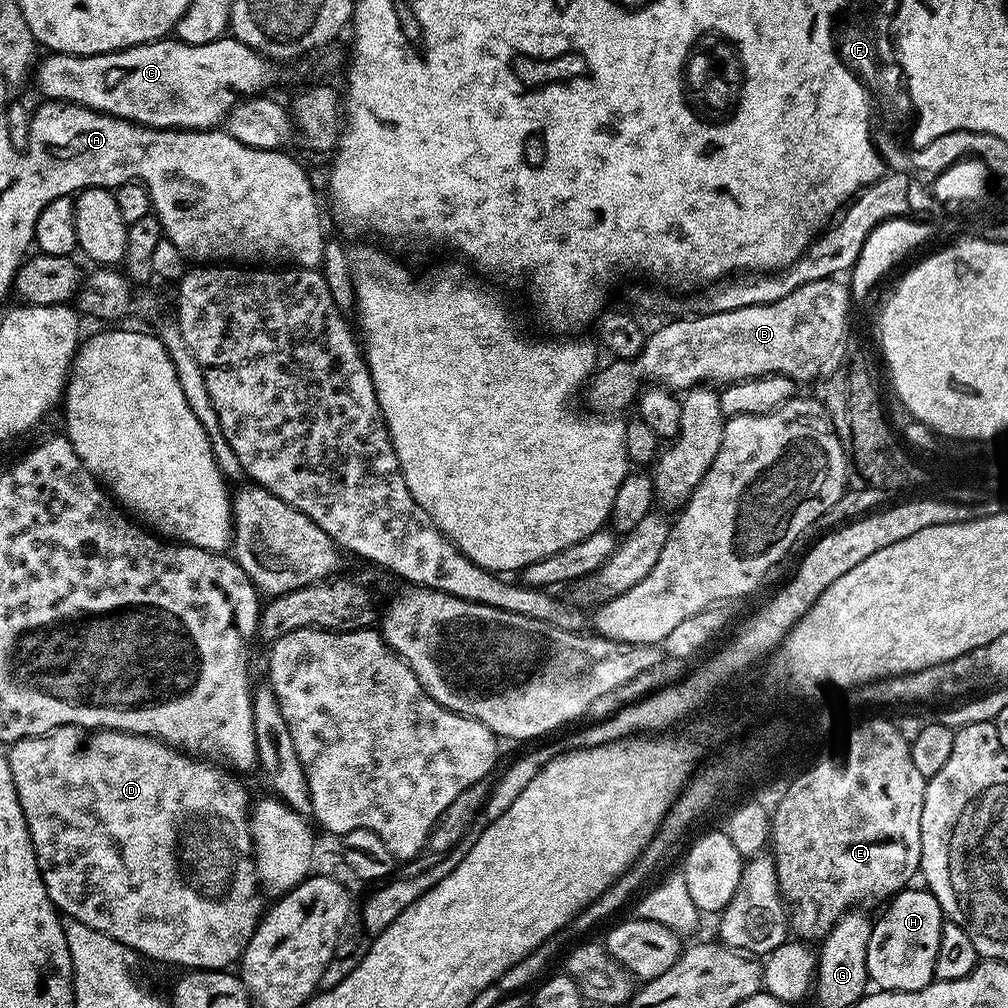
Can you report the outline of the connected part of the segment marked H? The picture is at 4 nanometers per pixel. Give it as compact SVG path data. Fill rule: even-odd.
M908 886L896 893L887 901L884 913L875 917L872 933L869 938L869 948L866 954L868 963L868 978L873 985L880 987L888 994L907 994L910 990L922 990L931 985L936 971L934 962L938 958L938 942L942 938L942 930L946 923L943 910L938 906L938 898L929 892L927 887Z

